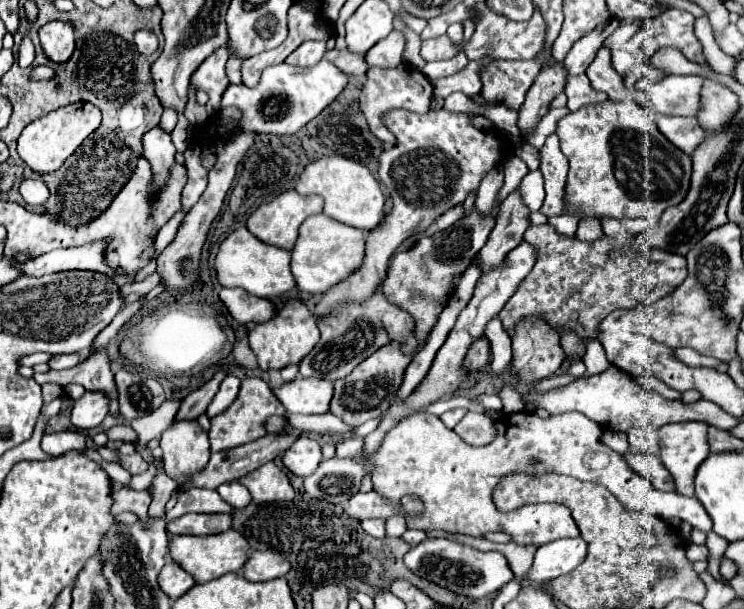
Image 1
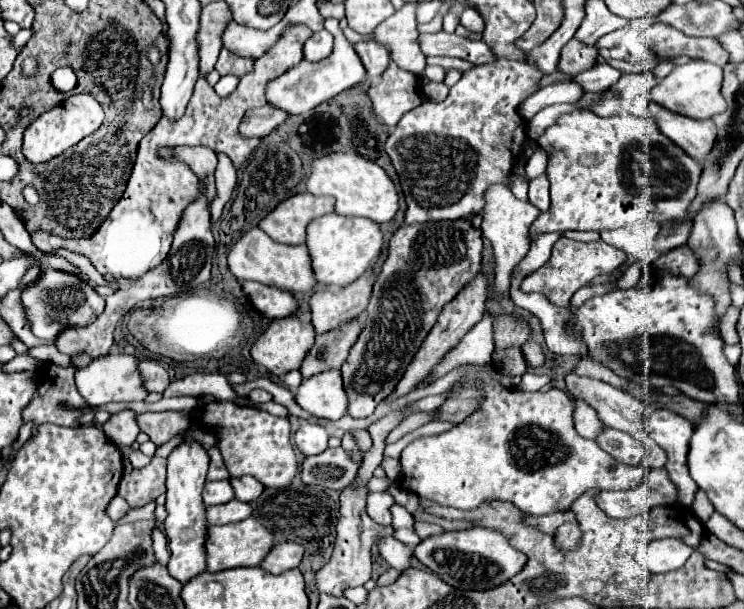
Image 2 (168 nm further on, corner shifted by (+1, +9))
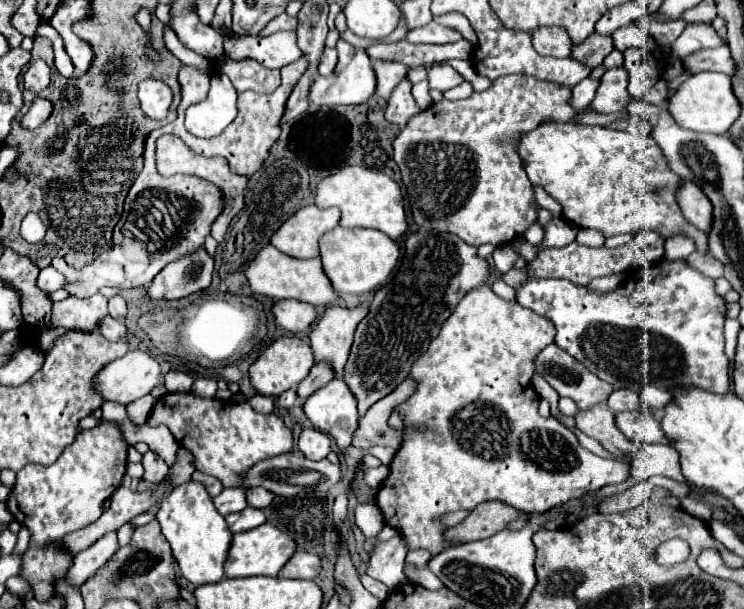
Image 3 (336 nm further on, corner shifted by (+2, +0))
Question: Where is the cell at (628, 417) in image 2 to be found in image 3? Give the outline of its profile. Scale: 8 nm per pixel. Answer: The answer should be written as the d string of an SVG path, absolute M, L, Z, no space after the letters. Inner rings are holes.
M550 343L546 345L534 359L534 371L544 377L560 397L570 397L574 399L574 403L580 407L580 409L588 409L600 401L606 401L608 395L612 393L612 385L608 385L606 381L600 381L594 373L590 373L580 361L576 361L574 357L570 357L564 349L560 349L556 343Z

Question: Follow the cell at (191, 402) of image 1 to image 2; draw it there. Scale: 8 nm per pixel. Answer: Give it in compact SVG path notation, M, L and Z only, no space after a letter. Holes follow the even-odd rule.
M145 412L137 414L137 424L141 432L149 434L155 446L161 446L181 430L189 428L191 418L187 412Z

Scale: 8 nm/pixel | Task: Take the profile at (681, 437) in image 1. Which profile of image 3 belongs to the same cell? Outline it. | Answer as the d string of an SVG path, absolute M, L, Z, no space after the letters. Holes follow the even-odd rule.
M620 411L620 413L614 413L614 421L616 421L616 427L632 443L664 443L664 445L668 445L668 441L664 441L664 433L660 433L660 421L652 415L644 415L640 411Z

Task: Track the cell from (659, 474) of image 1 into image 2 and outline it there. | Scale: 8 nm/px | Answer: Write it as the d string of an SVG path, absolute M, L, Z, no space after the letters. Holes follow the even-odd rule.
M605 428L605 432L597 438L597 442L605 452L609 452L615 460L623 464L643 466L643 460L647 456L647 450L639 440L615 428Z

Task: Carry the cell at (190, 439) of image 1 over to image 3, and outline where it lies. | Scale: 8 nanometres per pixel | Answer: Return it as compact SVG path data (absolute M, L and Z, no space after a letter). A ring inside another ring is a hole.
M188 481L184 485L174 487L172 493L168 493L162 499L156 519L162 525L164 537L172 545L172 553L182 575L190 583L204 585L204 583L218 583L226 579L224 563L228 561L232 531L228 529L226 519L216 511L212 499L208 497L206 489L200 483Z

